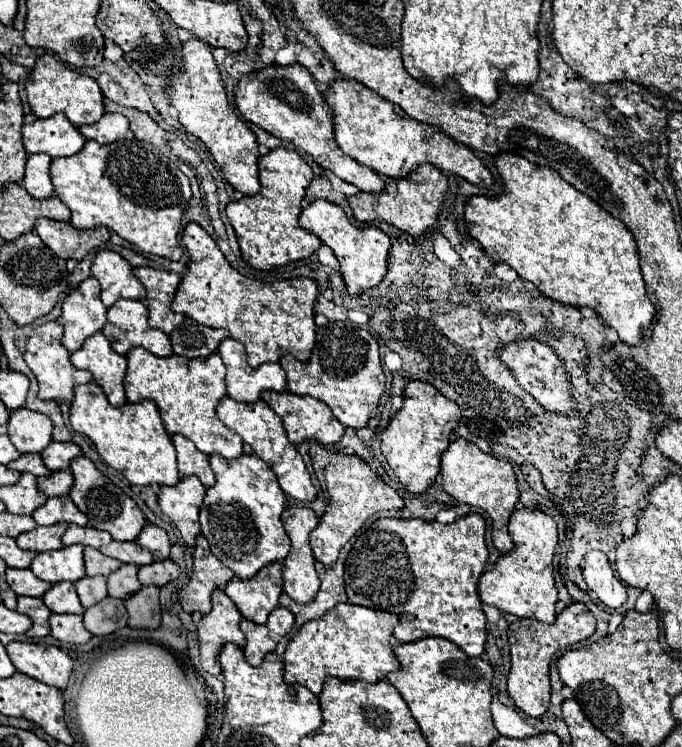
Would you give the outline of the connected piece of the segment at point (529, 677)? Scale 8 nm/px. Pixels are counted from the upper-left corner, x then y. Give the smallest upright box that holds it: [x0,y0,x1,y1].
[508,602,596,718]

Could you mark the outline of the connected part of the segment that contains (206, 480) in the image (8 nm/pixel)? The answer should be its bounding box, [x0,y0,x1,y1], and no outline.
[172,434,214,486]

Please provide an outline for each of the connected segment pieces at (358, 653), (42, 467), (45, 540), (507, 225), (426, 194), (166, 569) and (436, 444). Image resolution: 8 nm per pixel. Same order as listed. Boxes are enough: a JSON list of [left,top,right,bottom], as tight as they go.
[[284,604,414,694],[8,454,52,476],[16,522,68,552],[464,152,656,346],[348,164,448,236],[138,560,180,586],[382,380,460,494]]

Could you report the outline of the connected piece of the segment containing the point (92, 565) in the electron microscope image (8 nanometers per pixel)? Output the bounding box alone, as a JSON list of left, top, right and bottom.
[84,548,122,576]

